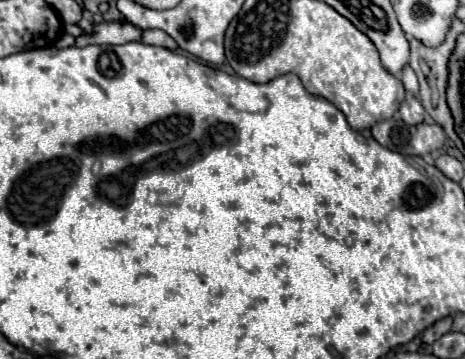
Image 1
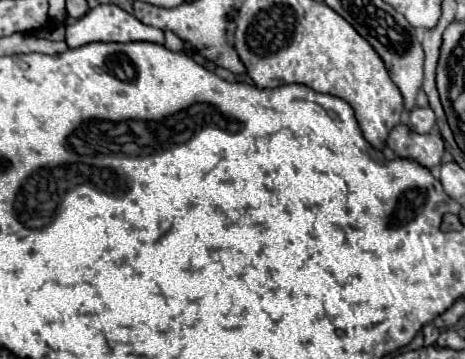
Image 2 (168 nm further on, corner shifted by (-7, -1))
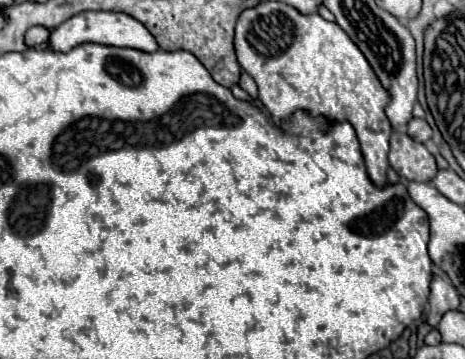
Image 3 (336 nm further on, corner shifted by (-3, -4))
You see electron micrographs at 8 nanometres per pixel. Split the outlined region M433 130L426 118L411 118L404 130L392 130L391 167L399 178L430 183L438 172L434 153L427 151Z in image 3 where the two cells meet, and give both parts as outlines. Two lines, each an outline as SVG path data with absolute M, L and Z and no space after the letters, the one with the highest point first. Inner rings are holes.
M411 118L404 128L405 132L418 143L427 144L432 140L433 130L426 118Z
M392 130L391 133L391 167L397 172L399 178L408 181L418 181L419 183L430 183L438 172L434 153L427 151L428 145L414 141L405 130Z

